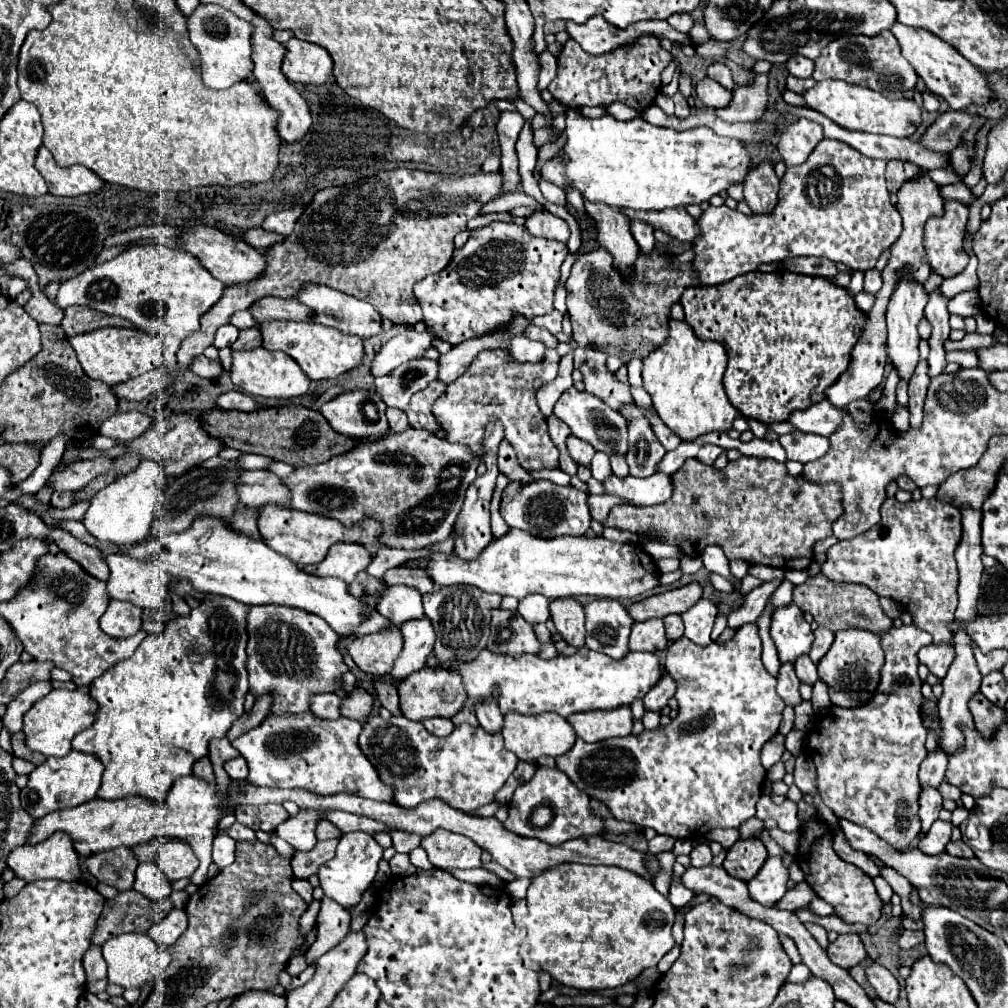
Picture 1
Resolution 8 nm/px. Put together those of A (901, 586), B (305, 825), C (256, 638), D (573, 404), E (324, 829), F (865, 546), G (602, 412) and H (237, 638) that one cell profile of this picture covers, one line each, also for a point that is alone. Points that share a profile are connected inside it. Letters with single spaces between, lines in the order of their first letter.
A F
B
C
D G
E
H

